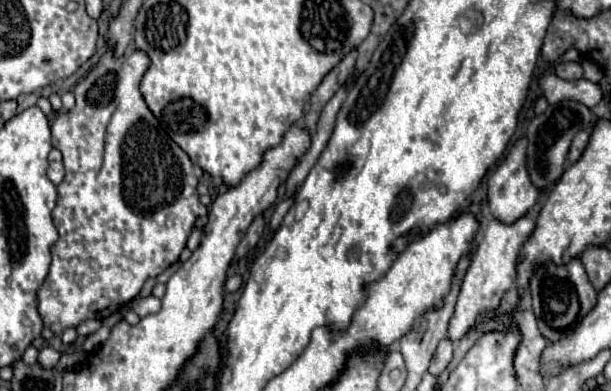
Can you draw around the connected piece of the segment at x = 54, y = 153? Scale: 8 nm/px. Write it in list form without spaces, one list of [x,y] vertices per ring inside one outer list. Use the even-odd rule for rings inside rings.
[[[53,148],[49,152],[49,170],[47,170],[47,176],[49,176],[49,180],[55,186],[59,186],[63,182],[63,174],[65,174],[65,168],[63,168],[63,162],[61,162],[61,152]]]

